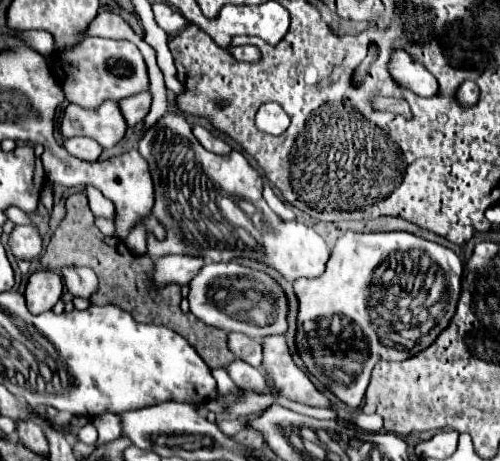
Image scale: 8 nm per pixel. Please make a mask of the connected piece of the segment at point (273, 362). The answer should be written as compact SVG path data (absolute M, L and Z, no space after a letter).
M284 336L264 338L262 370L274 378L280 396L318 408L328 408L330 400L312 384L308 374L292 360L292 348Z

